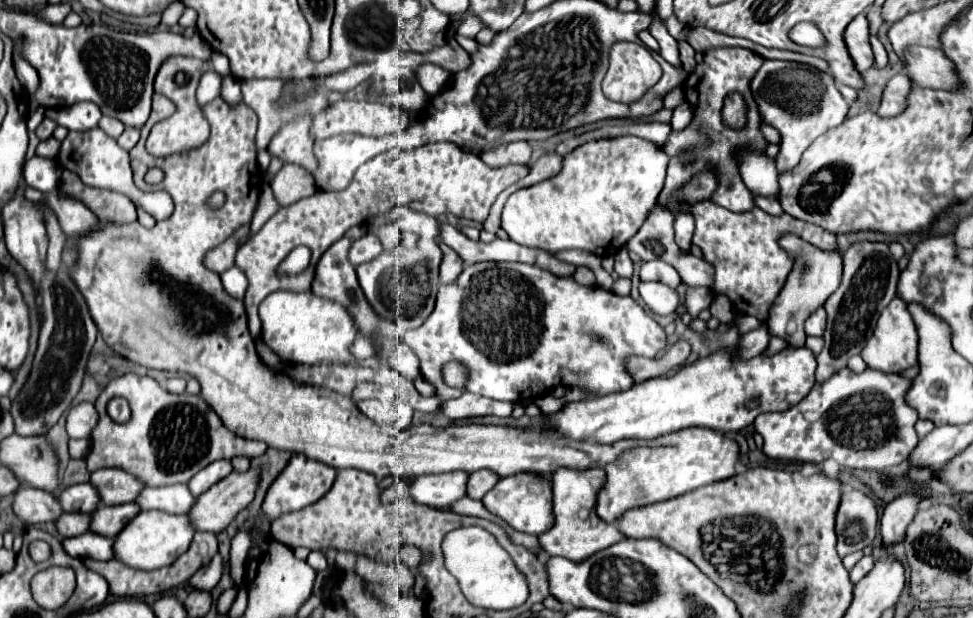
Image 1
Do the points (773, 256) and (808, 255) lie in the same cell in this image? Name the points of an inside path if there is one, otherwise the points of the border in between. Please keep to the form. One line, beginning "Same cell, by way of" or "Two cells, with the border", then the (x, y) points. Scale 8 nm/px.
Two cells, with the border (788, 276), (792, 271), (793, 259), (792, 255), (786, 254), (779, 247), (778, 240), (780, 237)

